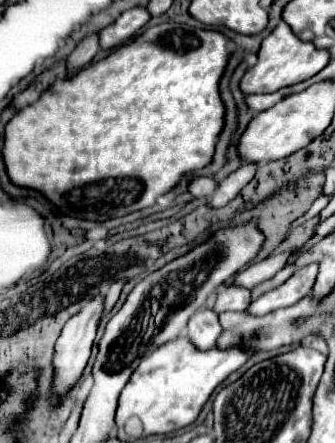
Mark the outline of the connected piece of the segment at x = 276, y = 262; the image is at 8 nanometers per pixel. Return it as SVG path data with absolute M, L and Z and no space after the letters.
M291 250L287 252L281 252L281 254L271 254L269 258L261 260L261 262L255 262L251 266L247 266L243 272L239 272L233 280L233 284L239 284L239 286L245 286L245 288L253 288L269 278L273 278L289 260L291 256Z

